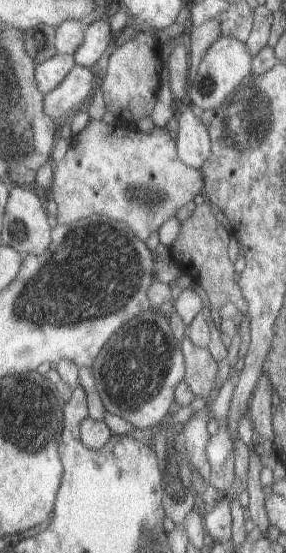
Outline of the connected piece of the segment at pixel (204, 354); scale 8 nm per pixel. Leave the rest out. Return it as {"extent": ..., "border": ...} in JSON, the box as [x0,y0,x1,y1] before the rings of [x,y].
{"extent":[181,335,219,401],"border":[[[187,335],[181,343],[181,349],[185,355],[185,379],[183,381],[187,383],[187,387],[191,387],[191,391],[197,397],[203,397],[207,401],[211,393],[211,385],[217,379],[219,363],[215,361],[209,349],[197,347]]]}

